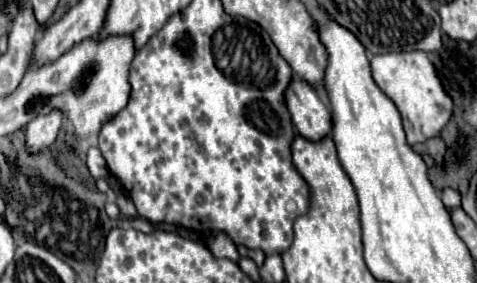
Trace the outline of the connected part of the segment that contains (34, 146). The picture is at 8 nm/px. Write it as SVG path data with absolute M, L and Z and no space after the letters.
M52 111L50 115L36 117L34 121L30 121L26 127L26 153L38 155L42 149L54 143L60 127L62 127L60 111Z

